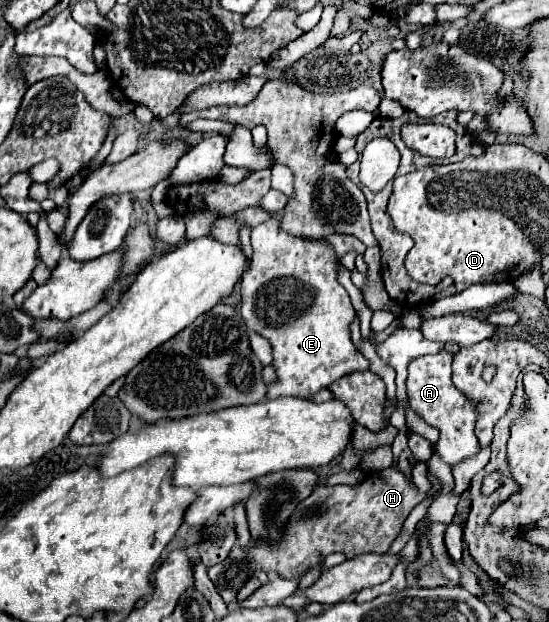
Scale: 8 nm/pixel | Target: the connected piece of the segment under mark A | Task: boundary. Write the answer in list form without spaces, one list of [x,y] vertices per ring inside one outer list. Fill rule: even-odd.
[[[441,350],[439,354],[435,356],[421,356],[417,360],[413,360],[409,364],[409,378],[407,378],[407,394],[409,394],[409,406],[411,410],[421,418],[425,420],[427,424],[439,428],[441,436],[439,436],[439,442],[435,444],[435,452],[441,454],[441,458],[447,462],[447,464],[457,464],[469,456],[475,456],[477,450],[479,450],[479,440],[475,438],[473,430],[475,430],[475,422],[477,422],[477,404],[473,400],[469,400],[465,394],[461,394],[461,390],[457,390],[451,382],[451,360],[453,356],[447,352],[447,350]]]

